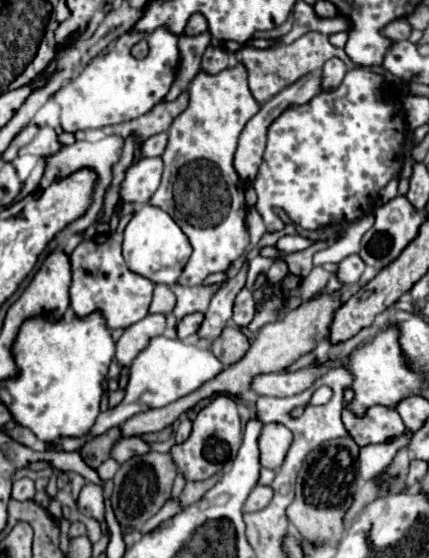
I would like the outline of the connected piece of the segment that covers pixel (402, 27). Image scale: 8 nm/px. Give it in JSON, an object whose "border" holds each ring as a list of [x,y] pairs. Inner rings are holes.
{"border":[[[402,17],[402,19],[396,19],[396,21],[388,23],[388,25],[382,29],[382,35],[388,37],[388,39],[392,39],[392,41],[398,41],[398,39],[408,39],[410,31],[412,31],[410,23]]]}

